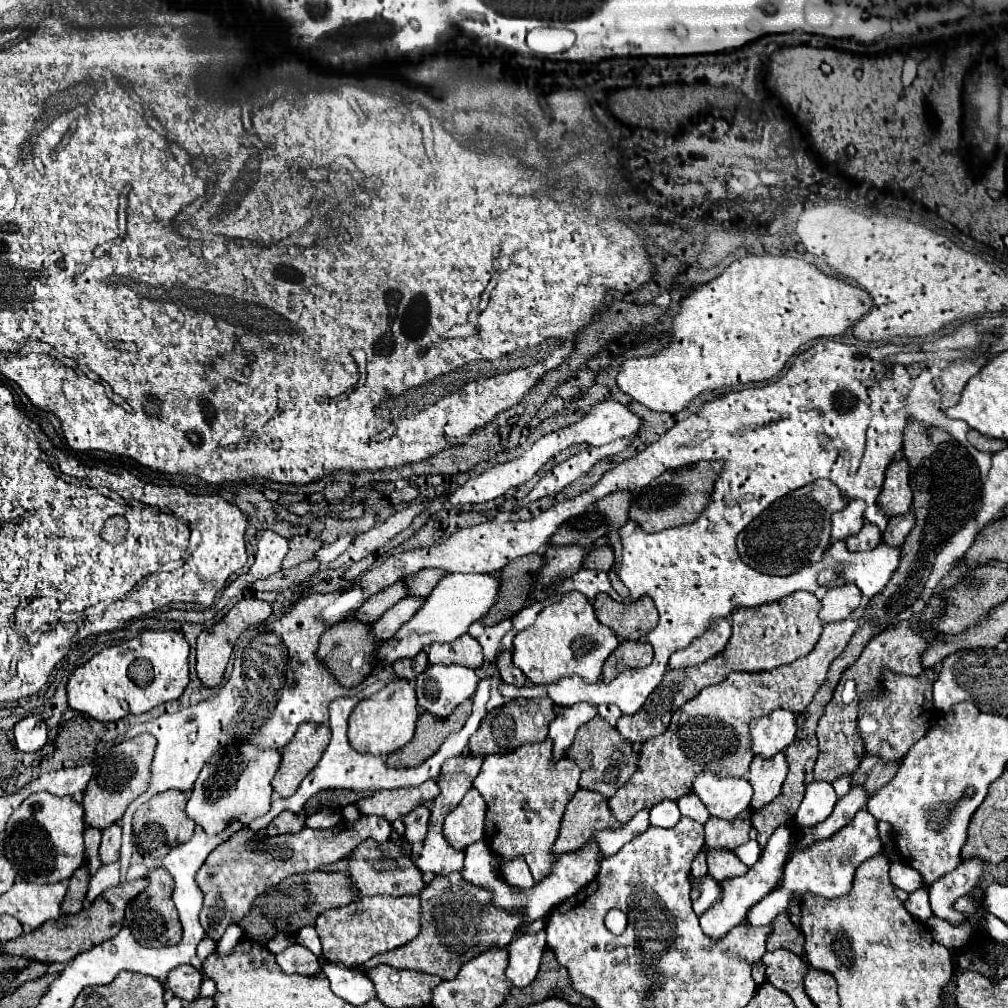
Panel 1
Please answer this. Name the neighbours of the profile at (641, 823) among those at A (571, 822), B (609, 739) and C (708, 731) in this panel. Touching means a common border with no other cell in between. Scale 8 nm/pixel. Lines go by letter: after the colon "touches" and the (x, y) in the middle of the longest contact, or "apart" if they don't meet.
A: touches (603, 829)
B: apart
C: touches (635, 814)

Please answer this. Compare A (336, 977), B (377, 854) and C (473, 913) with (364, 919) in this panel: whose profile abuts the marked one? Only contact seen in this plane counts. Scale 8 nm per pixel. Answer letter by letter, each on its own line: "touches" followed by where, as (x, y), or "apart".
A: touches (341, 965)
B: touches (388, 894)
C: touches (402, 944)

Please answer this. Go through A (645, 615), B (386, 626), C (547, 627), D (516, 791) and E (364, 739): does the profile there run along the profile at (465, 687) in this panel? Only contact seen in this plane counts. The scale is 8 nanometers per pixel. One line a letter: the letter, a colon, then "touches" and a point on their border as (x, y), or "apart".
A: apart
B: apart
C: apart
D: apart
E: touches (416, 696)

